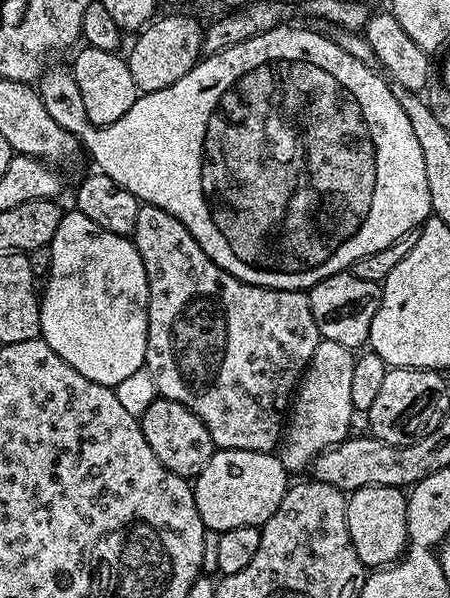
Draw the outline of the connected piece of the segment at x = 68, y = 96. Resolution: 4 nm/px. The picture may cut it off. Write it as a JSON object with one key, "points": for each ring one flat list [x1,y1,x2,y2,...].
{"points":[[283,23,276,29,256,35,238,47,228,47,219,53,209,54,204,63,199,63,184,75,184,79,176,79,167,89,142,93,132,107,116,123,108,127,88,127,84,99,80,99,80,87,76,87,76,79,69,68,51,67,42,74,36,88,42,97,44,107,48,107,48,115,60,123,72,135,76,135,81,144,90,152,97,168,104,175,116,179,120,187,132,191,139,202,149,203,166,209,168,215,180,219,184,227,193,236,200,229,218,229,218,237,226,241,226,263,222,268,236,279,249,285,263,285,269,289,300,289,308,291,317,281,333,273,349,270,356,259,364,255,372,255,372,251,381,251,405,233,415,232,431,216,430,192,428,191,428,175,424,171,424,154,420,151,420,143,412,132,412,123,408,123,408,115,404,115,404,107,396,99,391,82,381,72,371,66,360,63,348,51,344,51,334,42,333,36,326,35,318,41,318,37,310,29,289,29]]}

